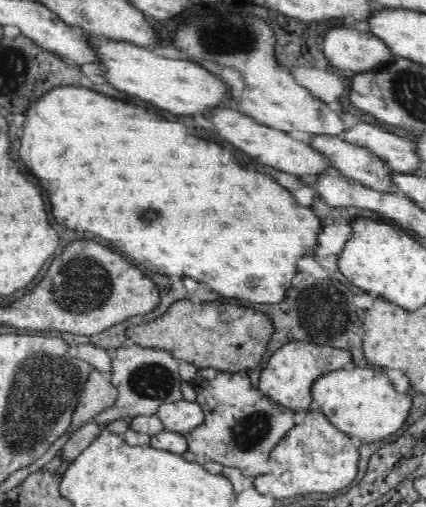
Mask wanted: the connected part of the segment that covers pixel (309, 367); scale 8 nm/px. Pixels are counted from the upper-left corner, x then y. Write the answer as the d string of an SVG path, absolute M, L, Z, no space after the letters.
M289 342L282 345L277 352L269 358L261 380L259 380L259 392L267 395L271 400L286 406L293 412L308 410L313 404L308 387L316 379L317 375L327 374L333 370L341 370L352 365L351 353L347 350L335 348L329 345L320 345L309 342Z

